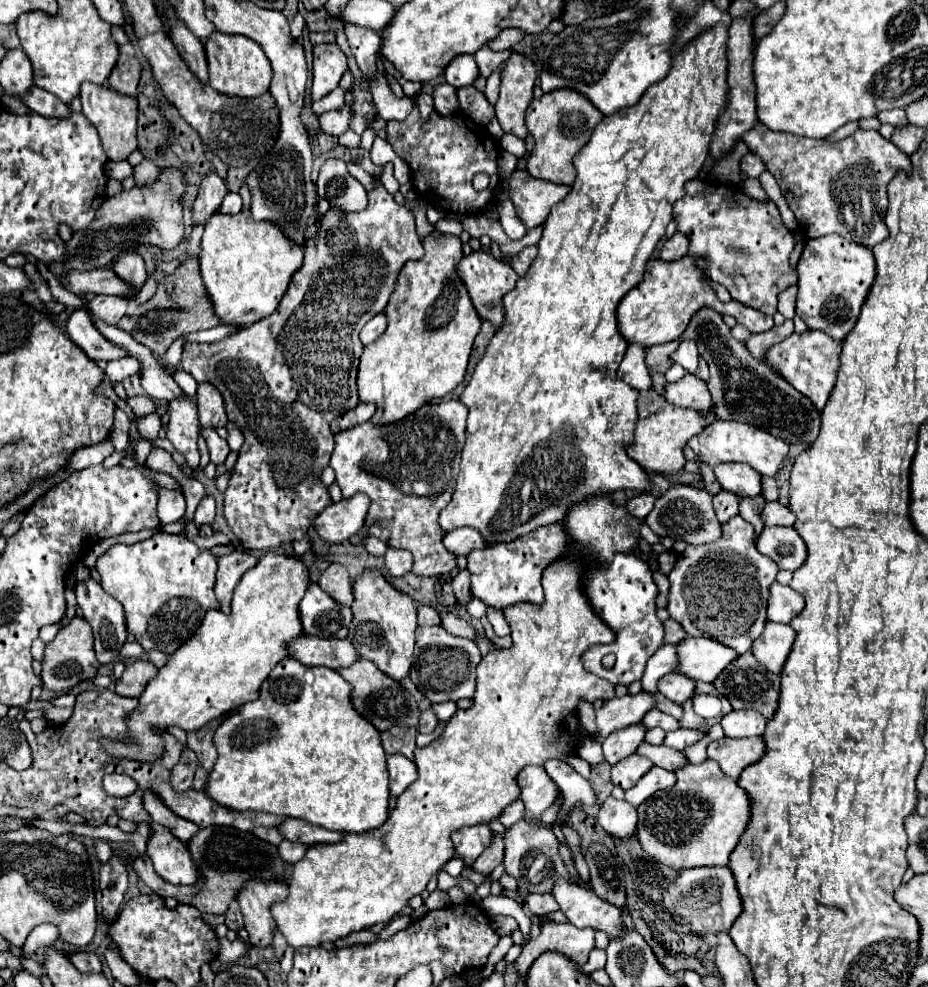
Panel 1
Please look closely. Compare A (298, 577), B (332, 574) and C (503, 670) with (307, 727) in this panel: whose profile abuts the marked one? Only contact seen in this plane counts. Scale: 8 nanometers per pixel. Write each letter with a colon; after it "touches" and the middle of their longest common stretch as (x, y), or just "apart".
A: touches (261, 683)
B: apart
C: touches (368, 830)

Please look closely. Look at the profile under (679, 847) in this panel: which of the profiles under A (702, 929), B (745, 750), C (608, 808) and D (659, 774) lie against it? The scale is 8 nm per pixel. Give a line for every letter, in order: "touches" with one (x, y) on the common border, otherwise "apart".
A: touches (703, 866)
B: touches (721, 768)
C: touches (637, 820)
D: touches (660, 789)

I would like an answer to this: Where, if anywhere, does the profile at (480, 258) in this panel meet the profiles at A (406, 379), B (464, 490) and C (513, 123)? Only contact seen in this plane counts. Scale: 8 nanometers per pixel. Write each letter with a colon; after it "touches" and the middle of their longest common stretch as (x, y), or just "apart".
A: touches (467, 291)
B: touches (502, 304)
C: apart

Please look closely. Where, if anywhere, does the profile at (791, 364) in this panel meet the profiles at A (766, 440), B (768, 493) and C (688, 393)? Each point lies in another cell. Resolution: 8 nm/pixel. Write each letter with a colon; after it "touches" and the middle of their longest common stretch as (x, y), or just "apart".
A: apart
B: apart
C: apart

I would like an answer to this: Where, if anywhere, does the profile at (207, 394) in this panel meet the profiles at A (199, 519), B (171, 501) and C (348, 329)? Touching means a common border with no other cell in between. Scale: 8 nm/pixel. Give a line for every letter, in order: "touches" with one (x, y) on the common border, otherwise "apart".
A: apart
B: apart
C: touches (220, 395)

